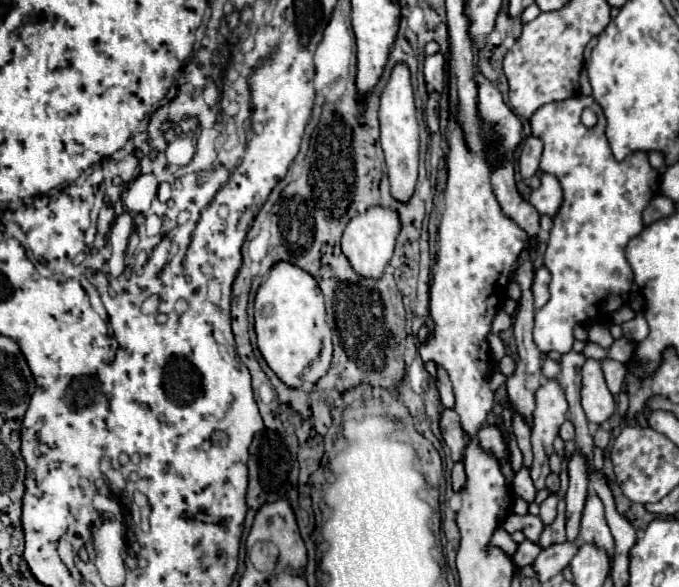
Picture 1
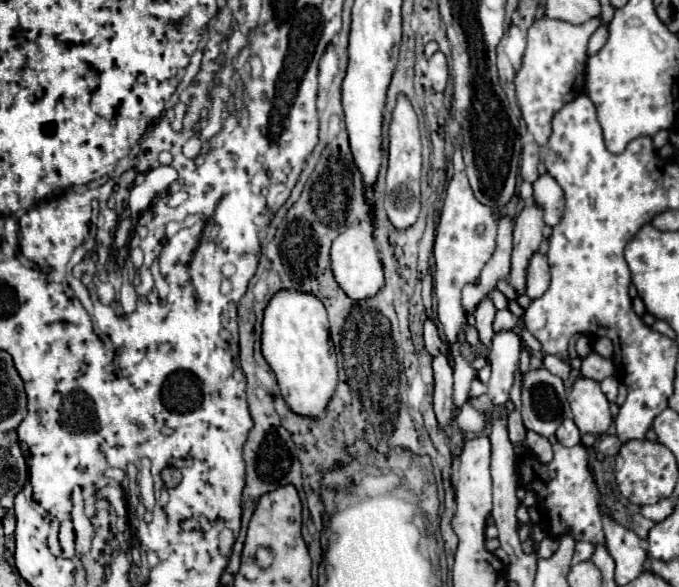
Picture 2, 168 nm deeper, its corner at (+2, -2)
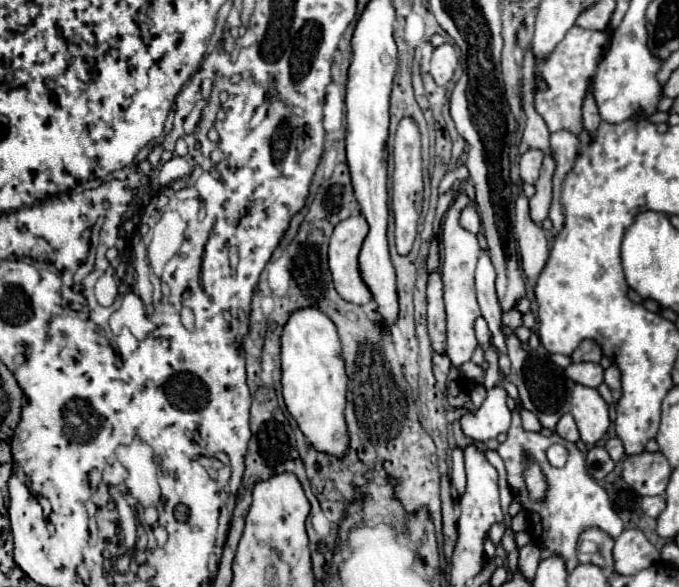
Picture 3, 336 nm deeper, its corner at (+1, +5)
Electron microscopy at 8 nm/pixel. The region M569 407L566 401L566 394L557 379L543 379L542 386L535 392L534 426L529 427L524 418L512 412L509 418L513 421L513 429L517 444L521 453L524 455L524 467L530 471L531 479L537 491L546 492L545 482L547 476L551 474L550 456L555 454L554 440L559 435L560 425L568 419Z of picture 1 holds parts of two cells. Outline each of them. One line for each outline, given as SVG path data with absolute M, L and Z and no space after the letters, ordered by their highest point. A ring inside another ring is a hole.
M543 379L542 386L535 392L534 426L531 427L533 464L529 468L531 479L537 491L546 492L545 482L551 474L550 456L555 454L554 440L559 435L560 425L568 419L569 407L566 394L557 379Z
M512 412L513 415L510 414L509 418L513 421L513 429L515 433L515 437L518 440L517 444L519 449L522 451L521 453L524 455L524 467L530 468L533 464L533 449L531 443L531 427L526 424L524 418L517 414L517 412Z

